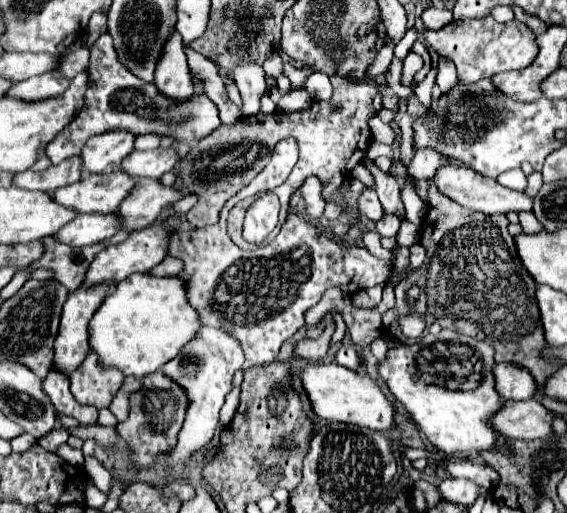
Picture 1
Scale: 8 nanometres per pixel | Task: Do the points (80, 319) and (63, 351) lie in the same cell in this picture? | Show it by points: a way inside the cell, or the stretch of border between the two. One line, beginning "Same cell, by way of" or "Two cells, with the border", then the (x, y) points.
Same cell, by way of (61, 351)

